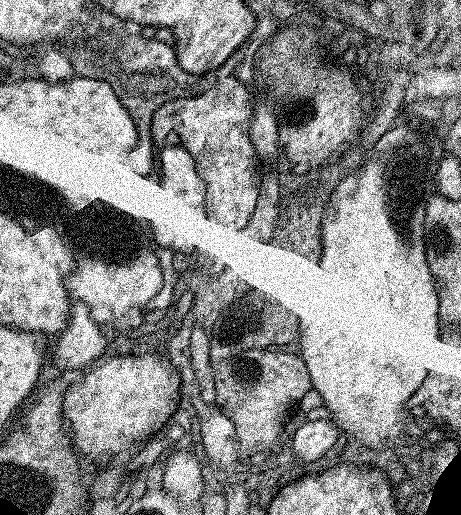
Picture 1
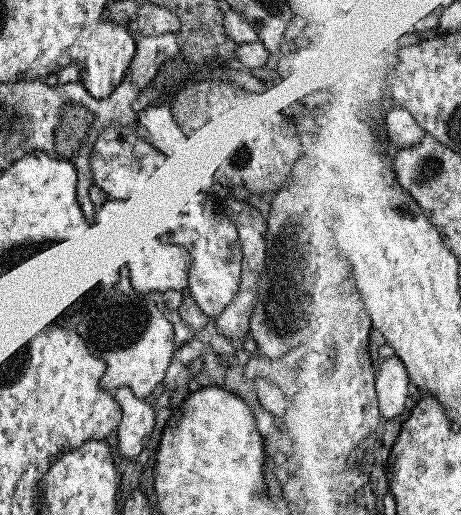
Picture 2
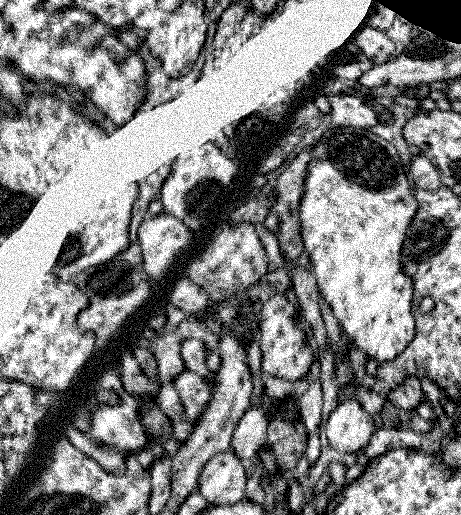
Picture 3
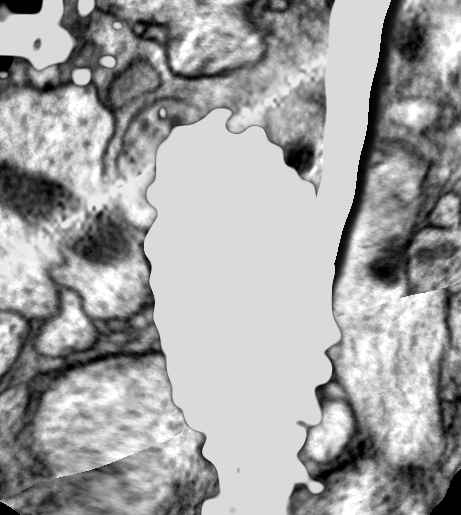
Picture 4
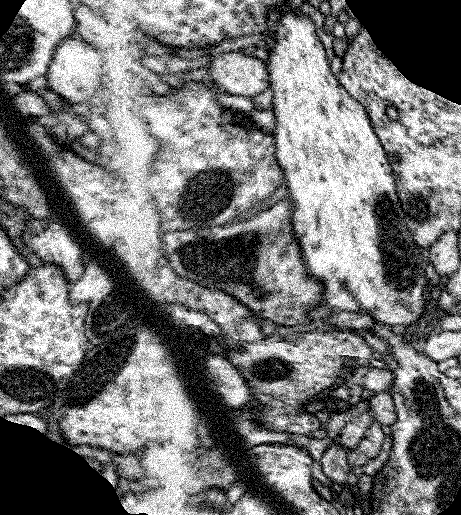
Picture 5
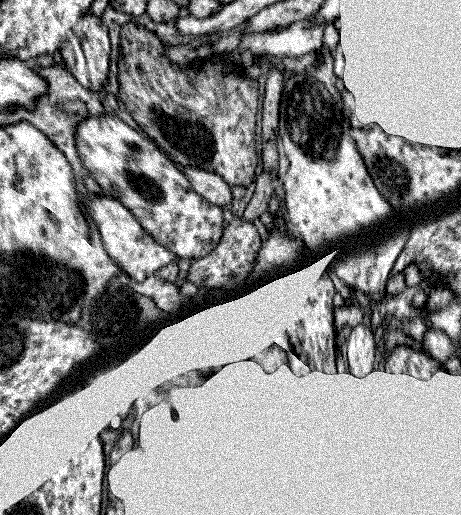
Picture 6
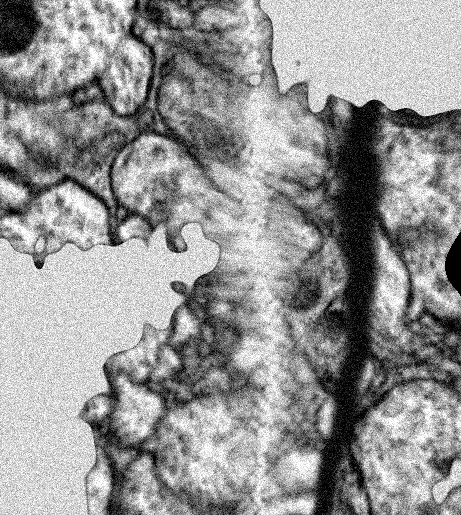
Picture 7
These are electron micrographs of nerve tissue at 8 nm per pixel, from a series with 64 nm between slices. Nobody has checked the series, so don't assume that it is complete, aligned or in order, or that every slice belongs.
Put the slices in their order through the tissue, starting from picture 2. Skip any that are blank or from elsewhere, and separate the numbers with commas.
2, 4, 5, 1, 7, 6, 3

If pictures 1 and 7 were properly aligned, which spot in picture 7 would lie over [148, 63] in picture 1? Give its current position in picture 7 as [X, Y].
[91, 130]

